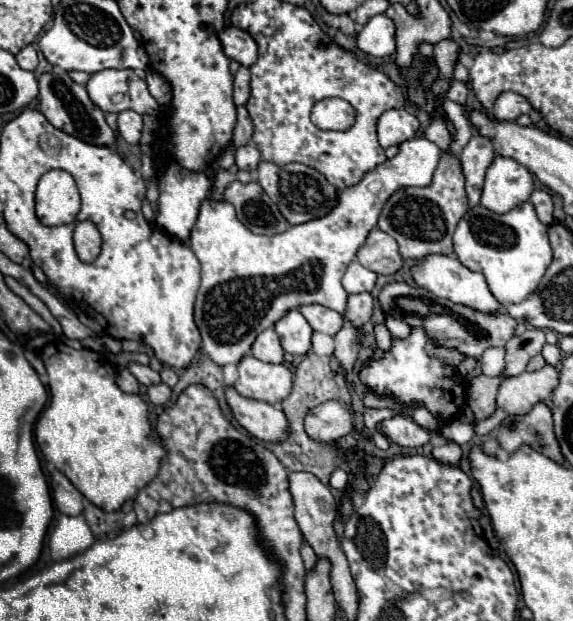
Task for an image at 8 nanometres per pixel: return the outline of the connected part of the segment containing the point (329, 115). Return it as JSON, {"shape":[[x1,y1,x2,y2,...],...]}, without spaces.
{"shape":[[338,97,322,99,312,107,312,121,320,129,344,131,352,125,352,119,354,119,354,107]]}

